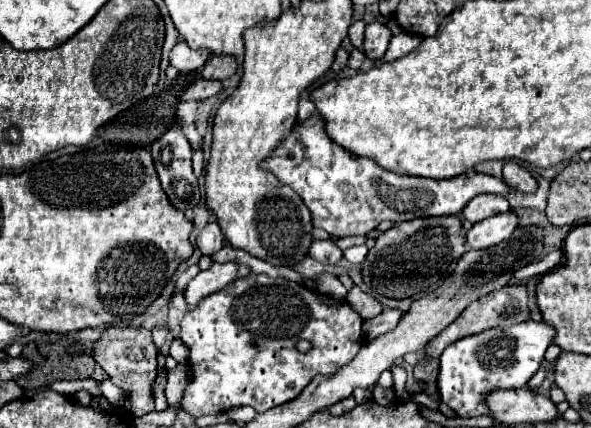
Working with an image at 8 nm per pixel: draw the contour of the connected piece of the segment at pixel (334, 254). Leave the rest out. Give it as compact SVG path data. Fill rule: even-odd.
M315 240L311 246L311 258L323 262L323 264L337 264L343 258L341 248L333 240Z

